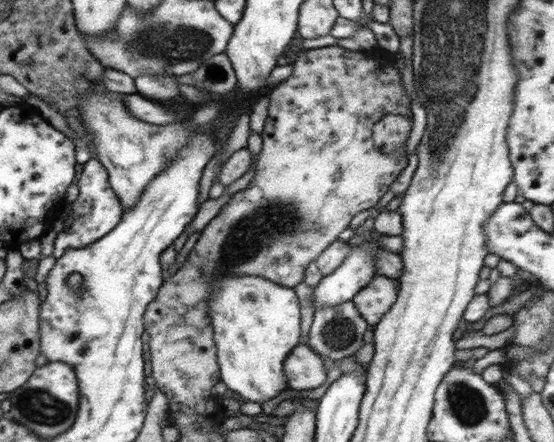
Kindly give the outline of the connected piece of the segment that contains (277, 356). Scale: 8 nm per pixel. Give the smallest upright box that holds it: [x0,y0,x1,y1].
[208,276,301,402]

